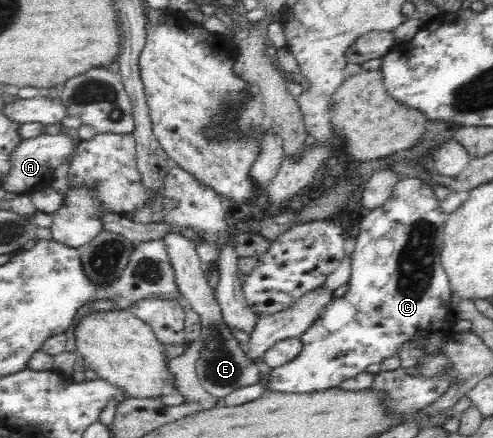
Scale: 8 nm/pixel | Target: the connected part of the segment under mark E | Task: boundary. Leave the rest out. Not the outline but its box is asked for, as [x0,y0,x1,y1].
[161,230,260,401]

